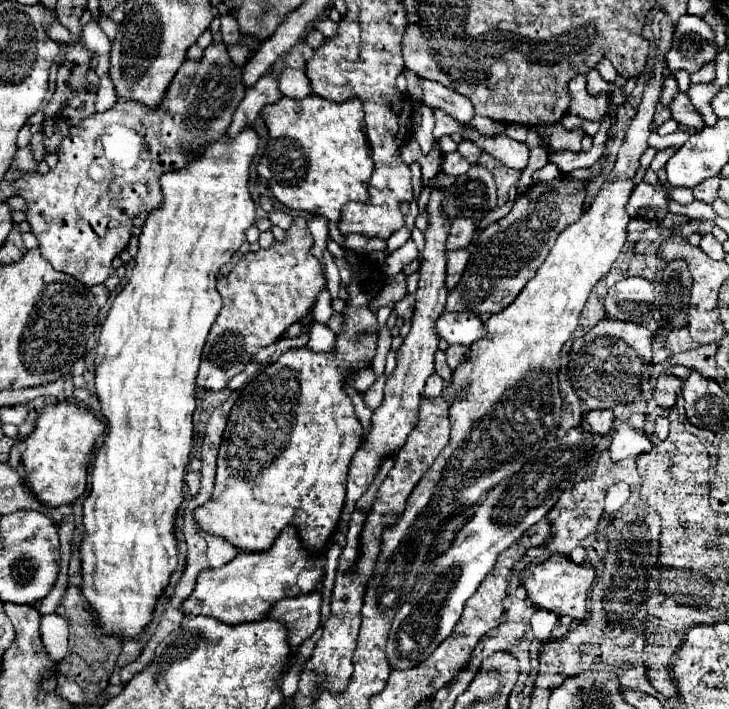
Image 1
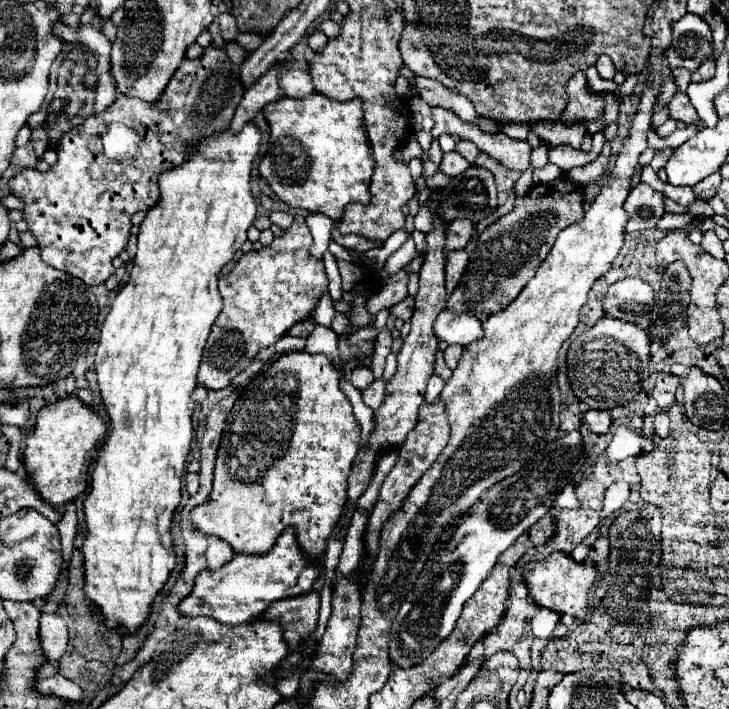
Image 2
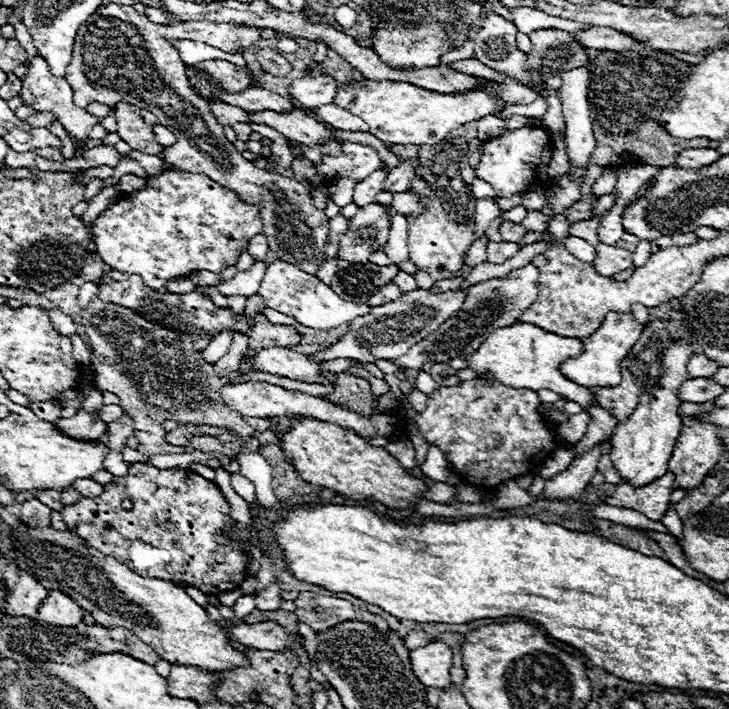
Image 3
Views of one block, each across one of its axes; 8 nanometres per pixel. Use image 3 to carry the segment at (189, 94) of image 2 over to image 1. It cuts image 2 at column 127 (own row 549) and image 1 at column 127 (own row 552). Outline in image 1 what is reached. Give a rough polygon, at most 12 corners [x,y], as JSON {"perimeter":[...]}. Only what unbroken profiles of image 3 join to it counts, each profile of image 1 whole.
{"perimeter":[[226,48],[156,110],[118,100],[16,182],[54,270],[114,274],[160,176],[226,134],[246,94]]}

